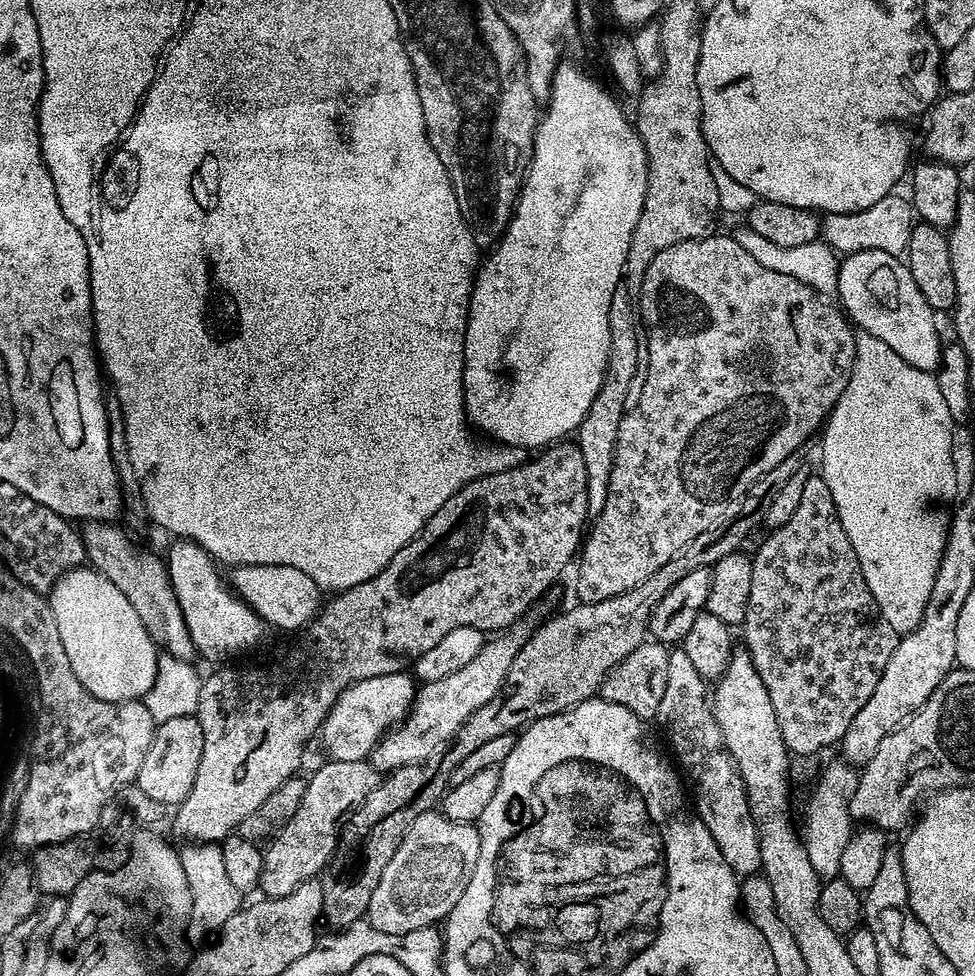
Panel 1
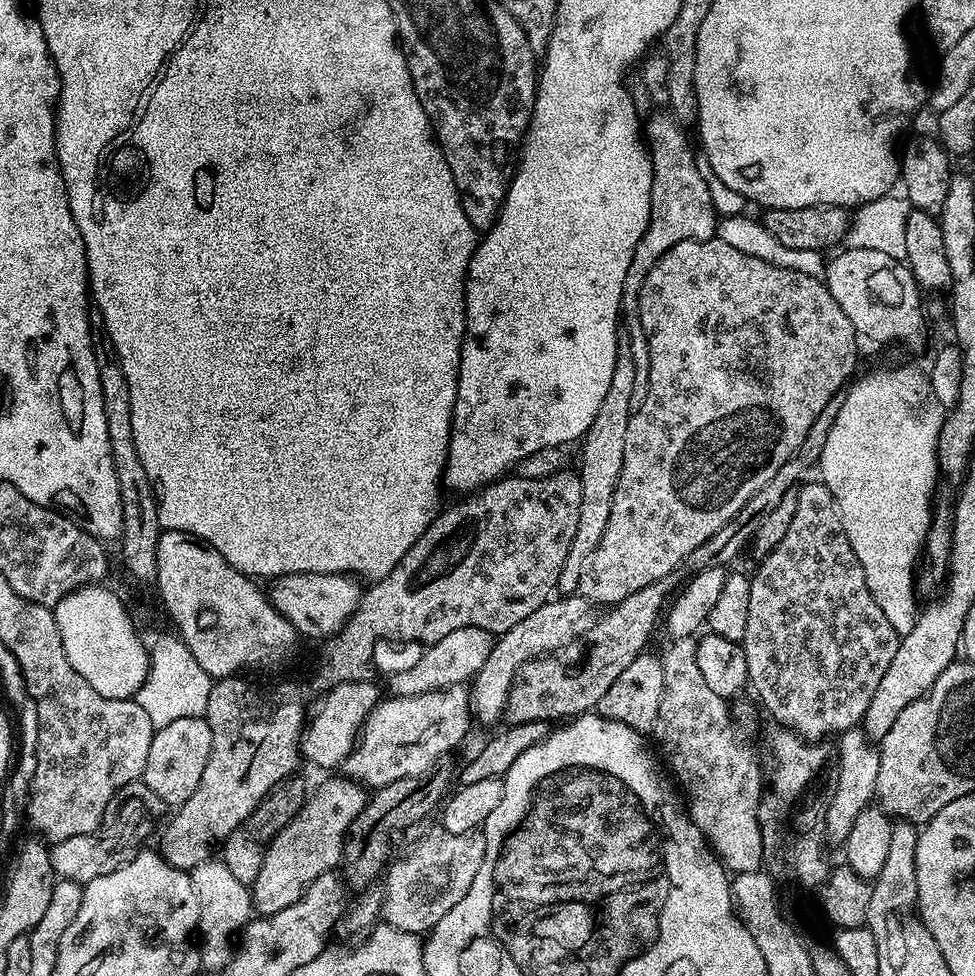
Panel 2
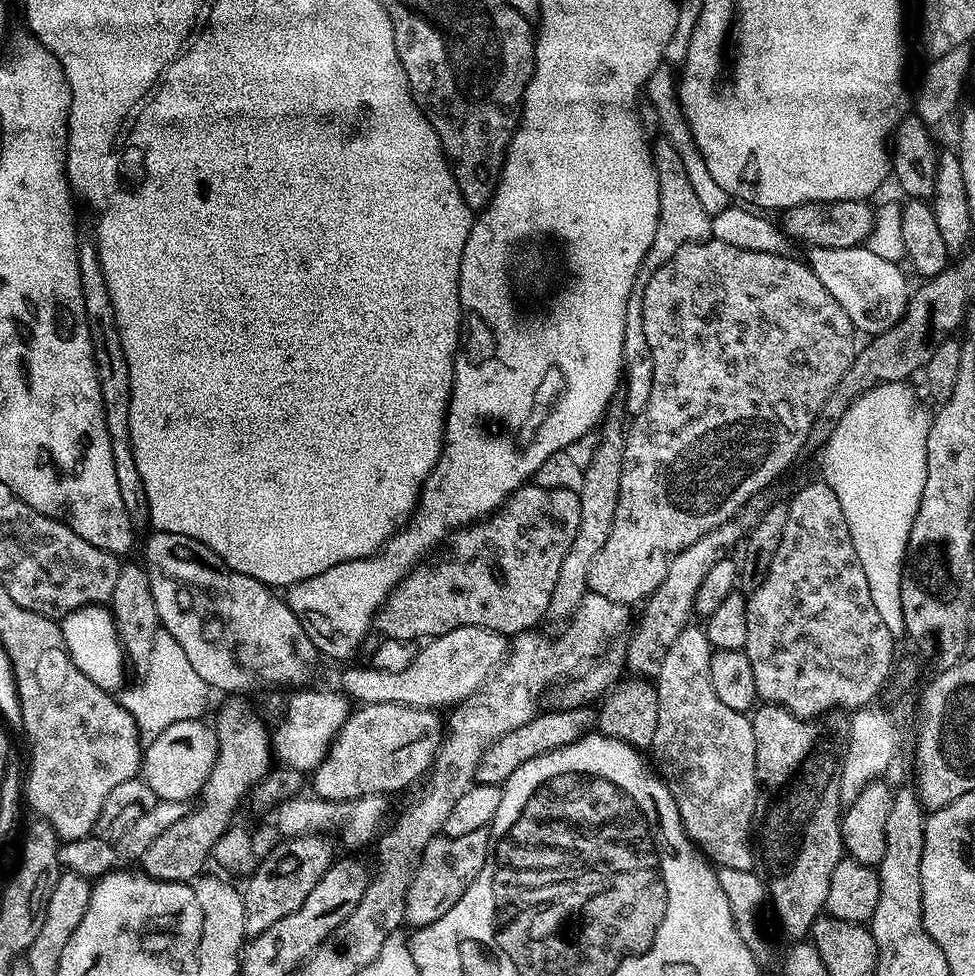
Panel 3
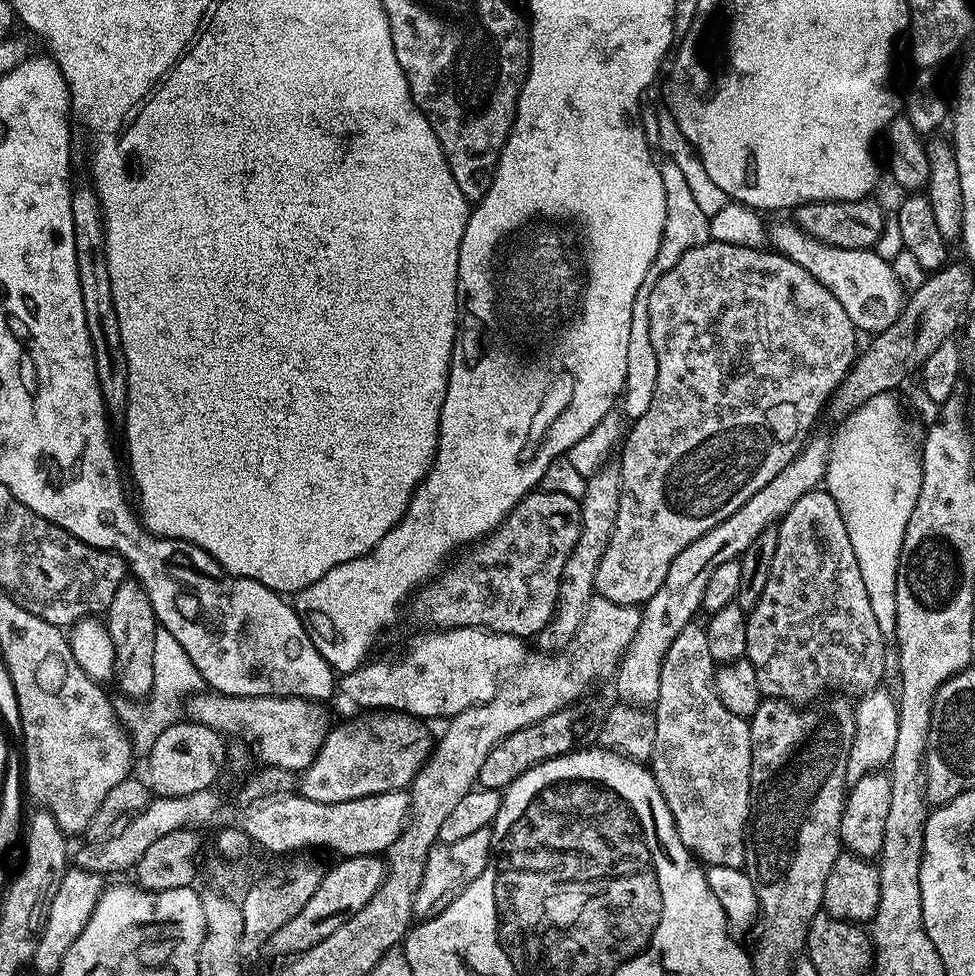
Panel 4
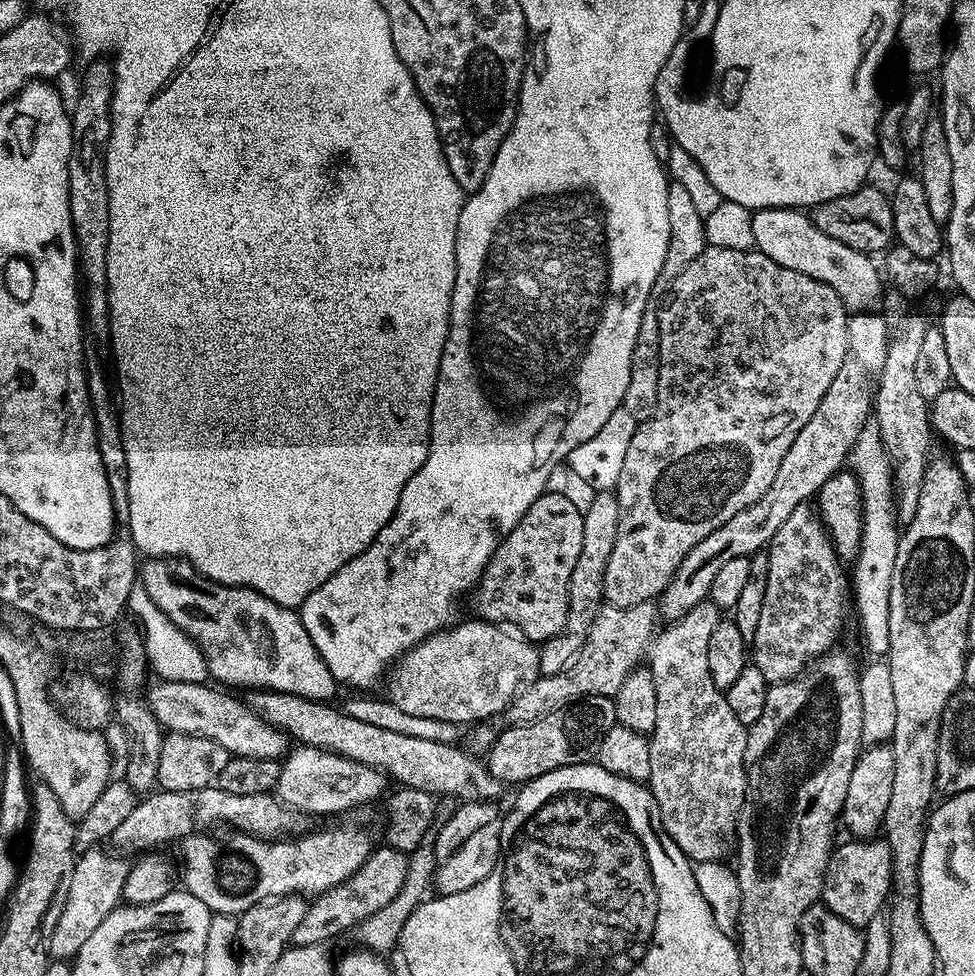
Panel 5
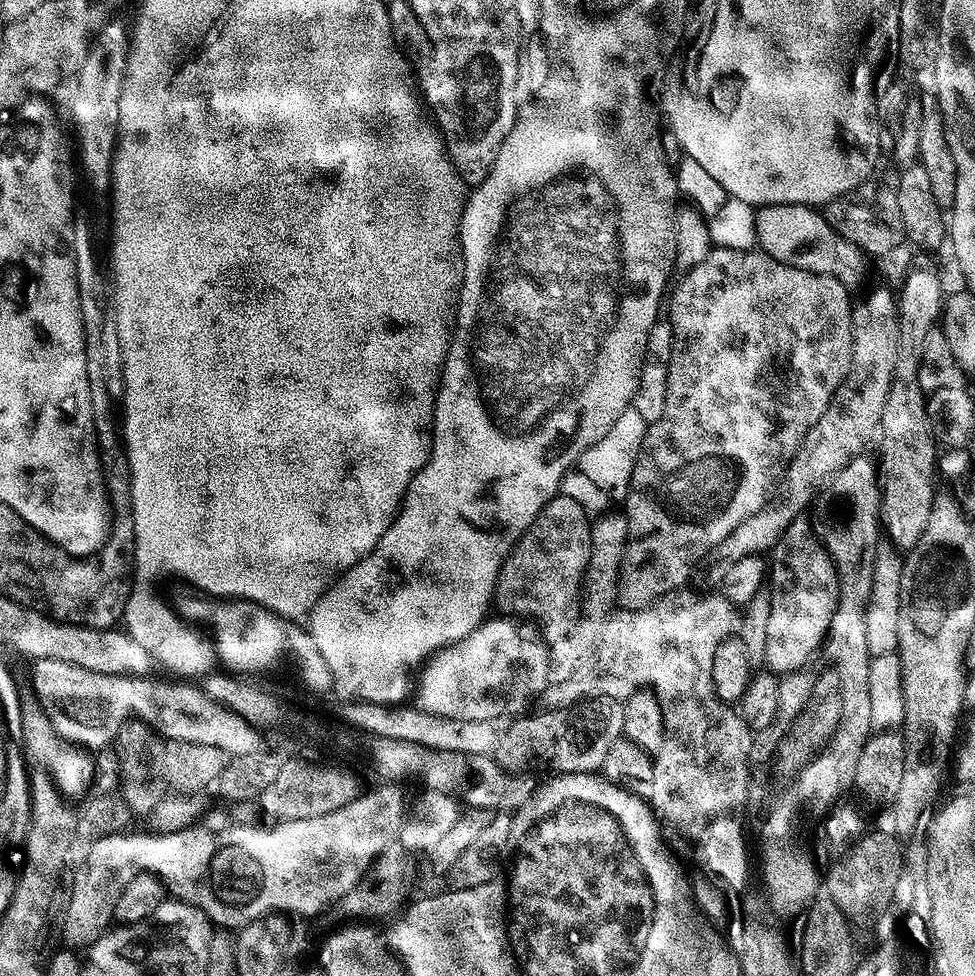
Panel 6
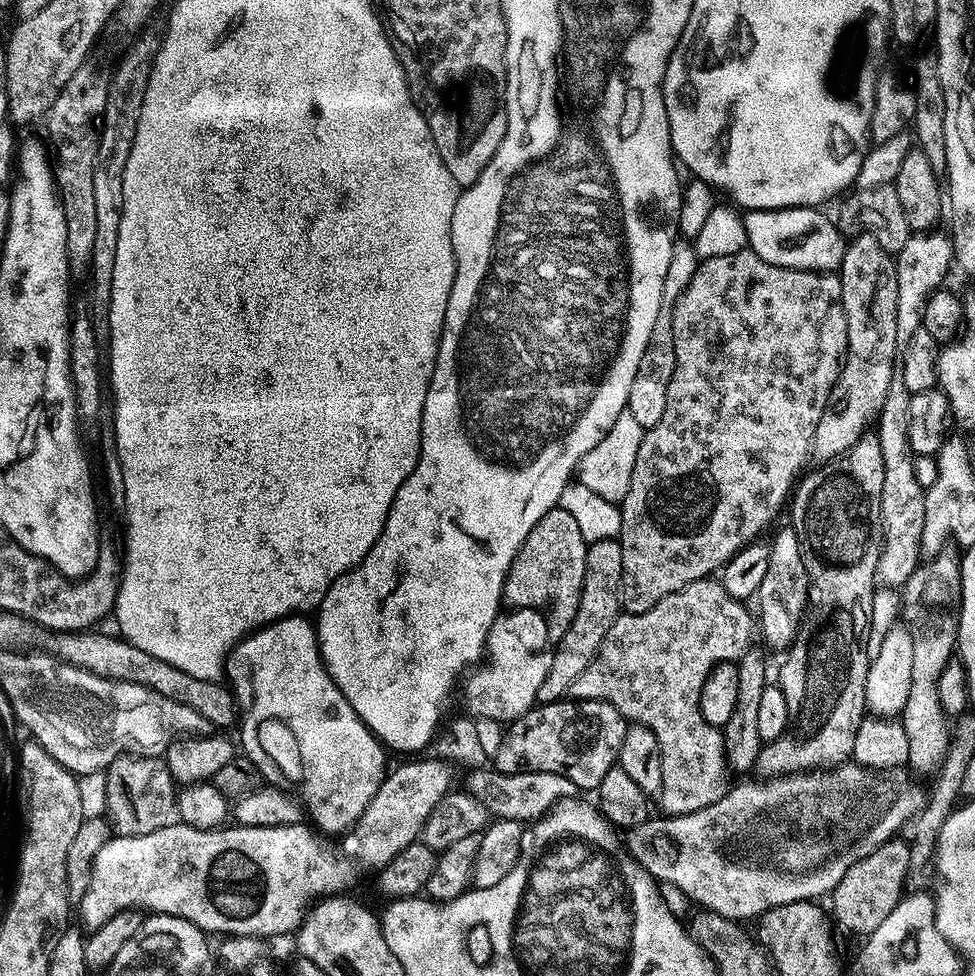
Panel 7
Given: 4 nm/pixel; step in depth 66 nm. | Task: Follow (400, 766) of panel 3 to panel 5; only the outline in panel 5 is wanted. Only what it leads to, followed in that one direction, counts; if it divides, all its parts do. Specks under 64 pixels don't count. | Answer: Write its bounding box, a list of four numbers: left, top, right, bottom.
[274,748,386,816]

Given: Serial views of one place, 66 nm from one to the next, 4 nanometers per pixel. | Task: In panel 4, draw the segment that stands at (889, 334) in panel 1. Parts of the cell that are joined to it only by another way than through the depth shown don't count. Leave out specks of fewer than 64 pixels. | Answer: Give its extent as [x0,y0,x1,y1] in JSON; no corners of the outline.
[766,222,905,334]

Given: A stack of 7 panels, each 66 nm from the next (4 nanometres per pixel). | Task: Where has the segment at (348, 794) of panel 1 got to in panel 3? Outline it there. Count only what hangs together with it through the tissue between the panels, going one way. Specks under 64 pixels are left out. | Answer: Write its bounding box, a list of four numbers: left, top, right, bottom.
[242,834,334,937]

